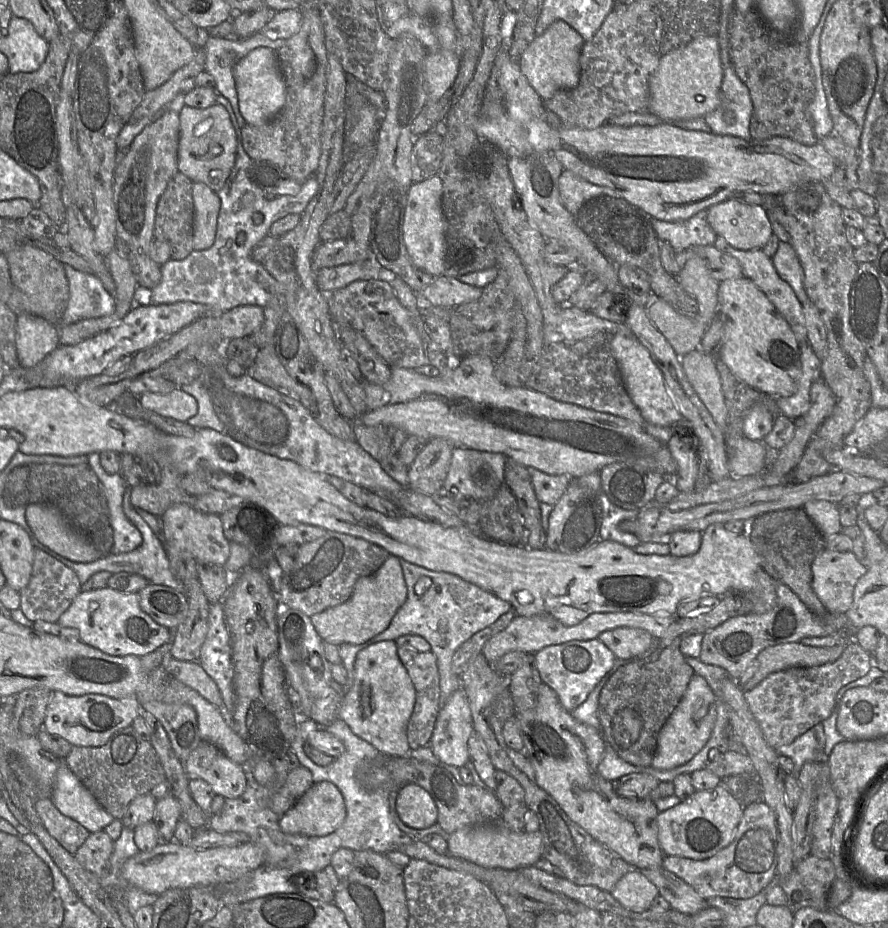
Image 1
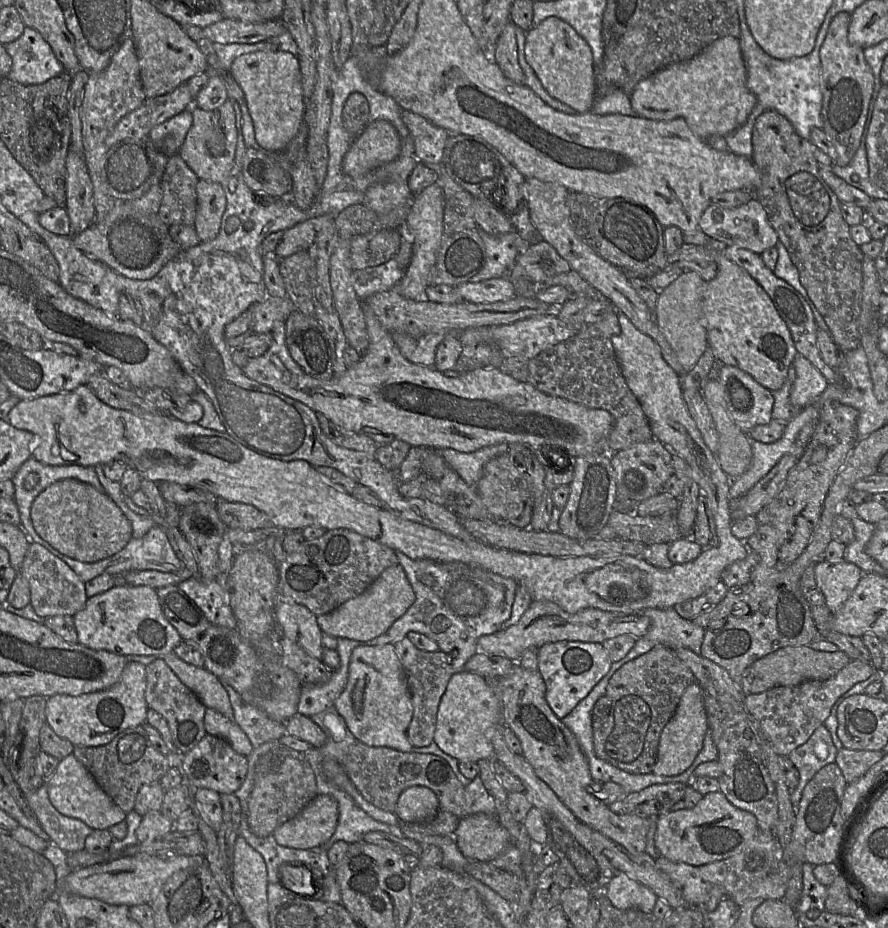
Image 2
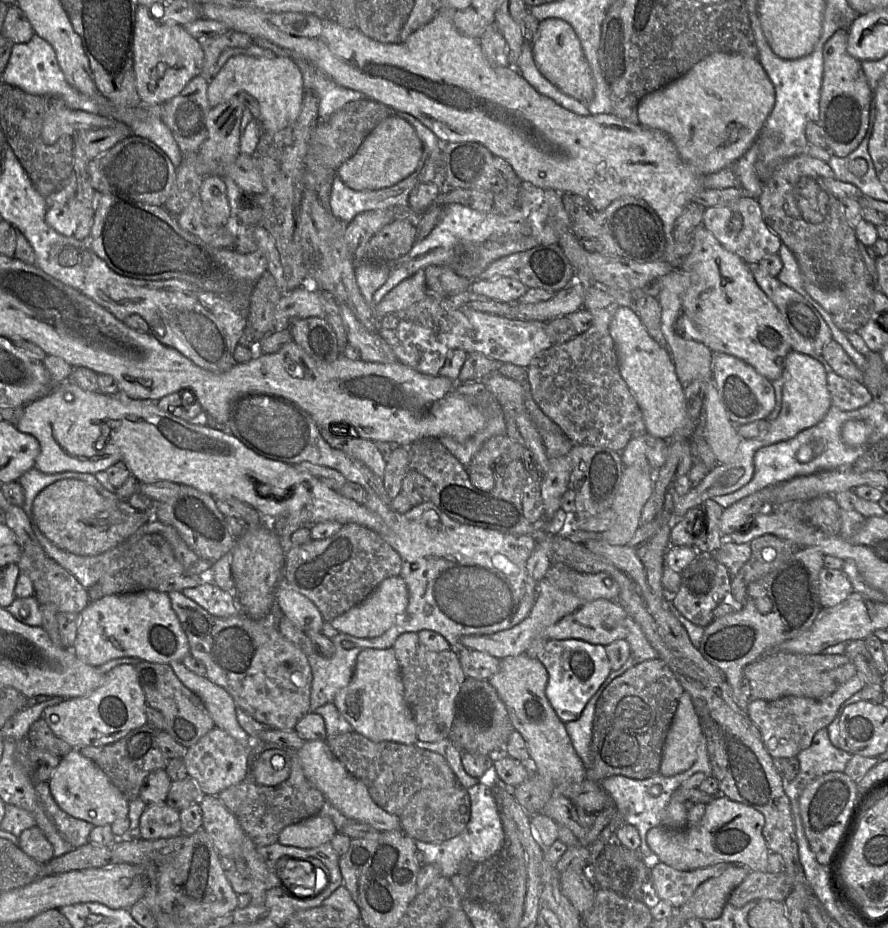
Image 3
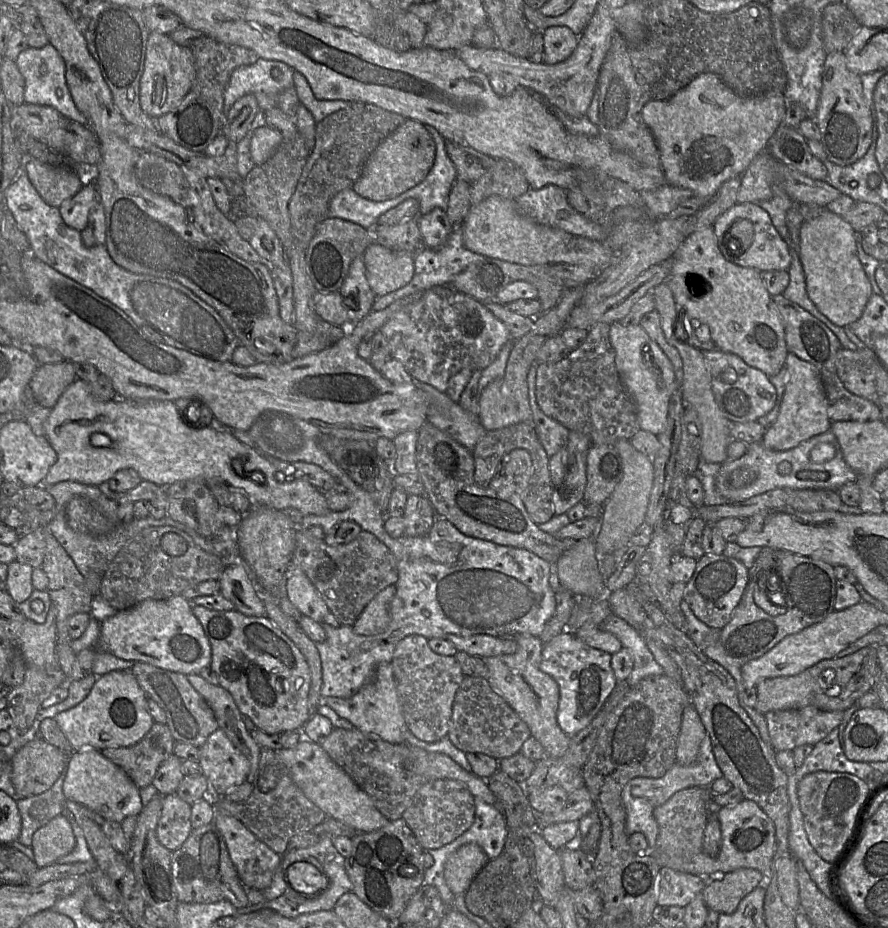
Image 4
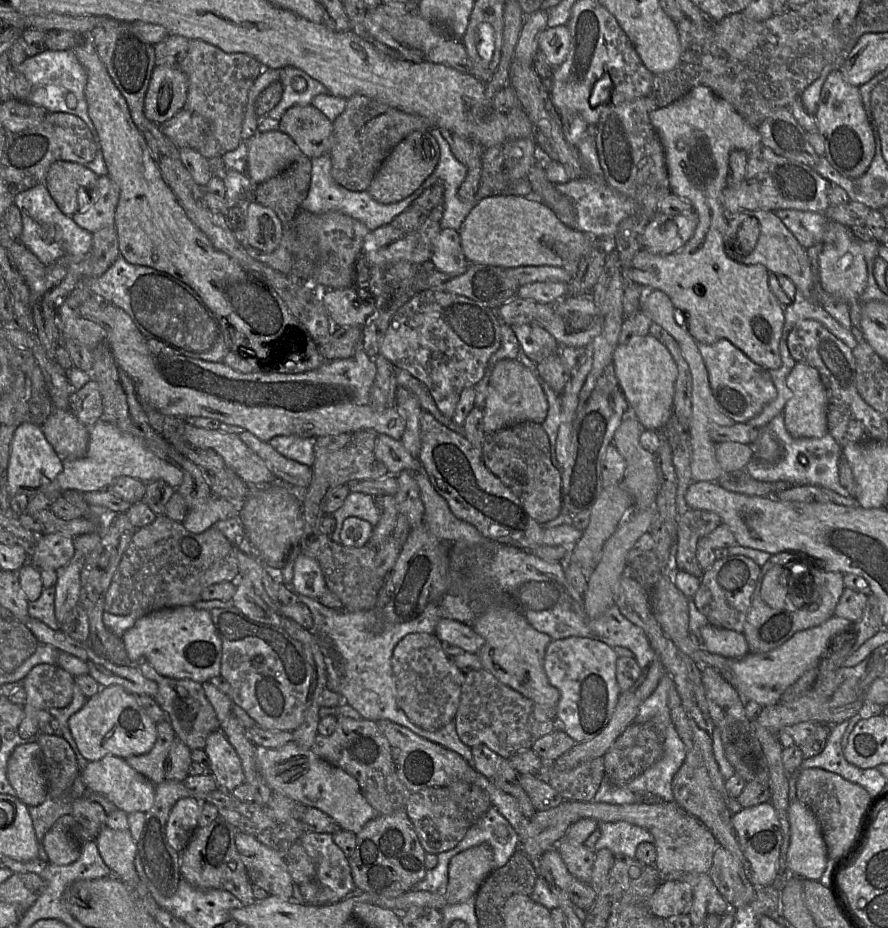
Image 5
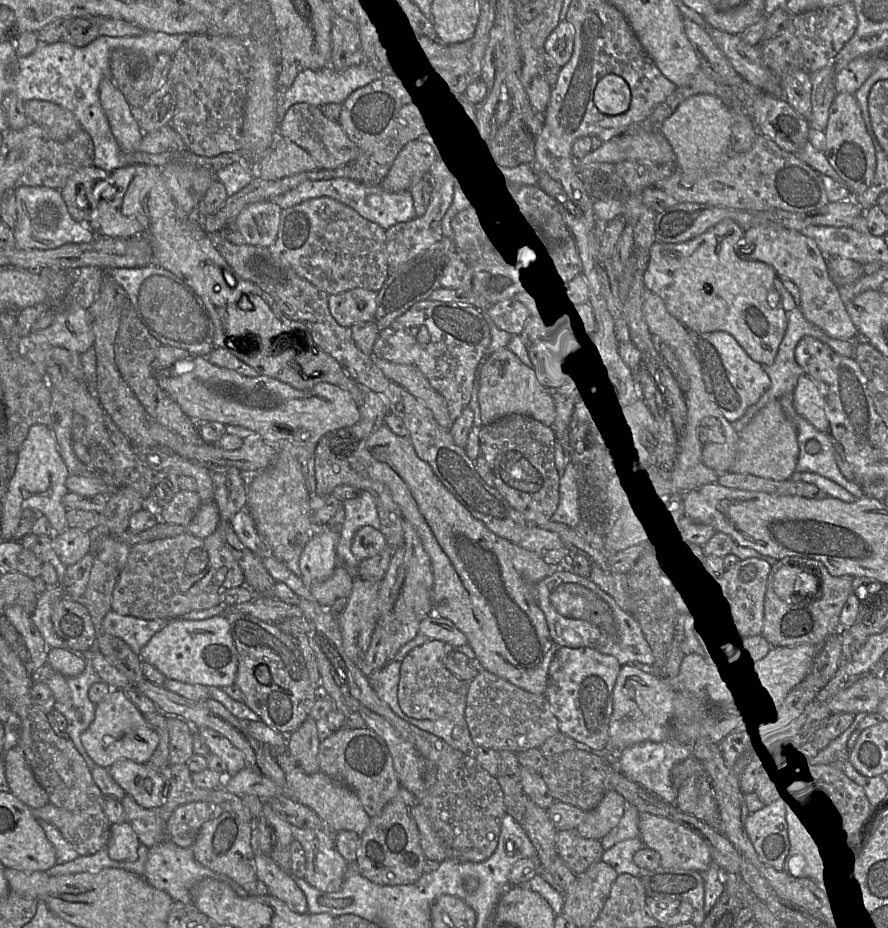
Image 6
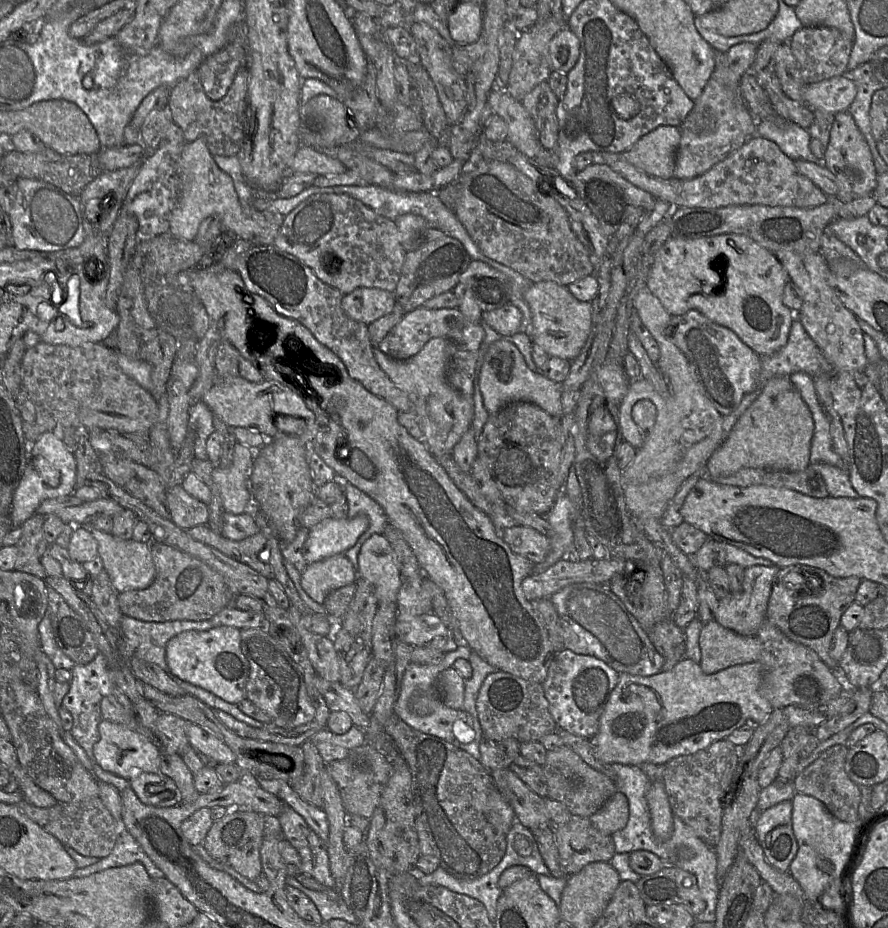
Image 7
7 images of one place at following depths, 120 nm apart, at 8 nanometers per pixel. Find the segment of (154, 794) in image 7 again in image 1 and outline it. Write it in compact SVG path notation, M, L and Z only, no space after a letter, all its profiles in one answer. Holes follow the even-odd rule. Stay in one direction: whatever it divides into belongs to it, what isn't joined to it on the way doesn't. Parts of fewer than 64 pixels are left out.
M61 759L50 800L63 815L81 824L88 832L104 831L115 819L96 801Z

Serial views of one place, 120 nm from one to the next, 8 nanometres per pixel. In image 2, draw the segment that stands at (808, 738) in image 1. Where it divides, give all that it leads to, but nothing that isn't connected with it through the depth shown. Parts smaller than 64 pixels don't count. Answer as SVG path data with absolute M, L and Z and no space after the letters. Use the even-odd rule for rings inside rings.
M820 725L807 742L788 755L799 772L798 784L790 792L790 799L795 808L797 808L807 783L822 767L835 763L837 752L838 749L833 744L829 731L824 725Z

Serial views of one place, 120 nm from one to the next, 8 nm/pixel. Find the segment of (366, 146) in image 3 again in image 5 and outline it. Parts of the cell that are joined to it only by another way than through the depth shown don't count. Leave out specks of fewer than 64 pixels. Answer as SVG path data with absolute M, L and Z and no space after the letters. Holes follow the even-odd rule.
M414 131L398 143L377 171L367 192L378 202L399 202L416 189L434 172L440 158L440 148L429 131Z

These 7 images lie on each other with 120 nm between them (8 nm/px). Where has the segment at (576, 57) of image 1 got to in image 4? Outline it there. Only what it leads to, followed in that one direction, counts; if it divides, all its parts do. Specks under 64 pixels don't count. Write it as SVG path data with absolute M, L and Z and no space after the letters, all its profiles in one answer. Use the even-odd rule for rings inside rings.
M551 26L541 32L545 64L554 65L566 60L577 46L578 36L566 26Z

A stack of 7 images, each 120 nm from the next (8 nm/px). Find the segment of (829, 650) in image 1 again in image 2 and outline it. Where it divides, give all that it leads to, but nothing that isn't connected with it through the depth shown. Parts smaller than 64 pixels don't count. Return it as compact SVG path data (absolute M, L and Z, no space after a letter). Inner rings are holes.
M809 645L787 646L756 660L751 665L753 681L750 694L759 694L780 686L796 686L808 680L827 680L836 675L850 658L841 650L836 652L818 651Z

